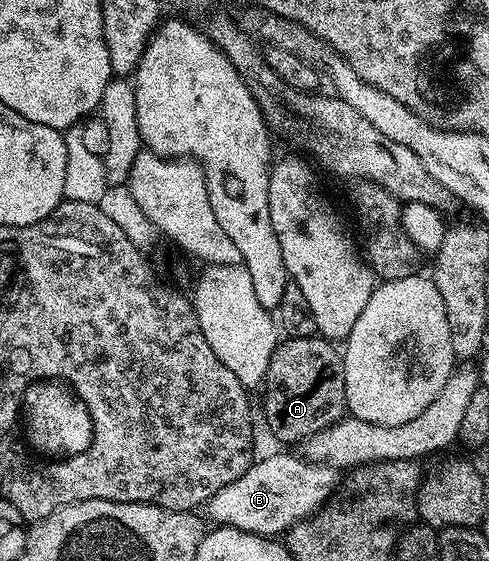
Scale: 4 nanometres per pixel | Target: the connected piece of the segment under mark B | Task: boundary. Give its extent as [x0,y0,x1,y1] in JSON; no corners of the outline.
[205,455,336,537]

